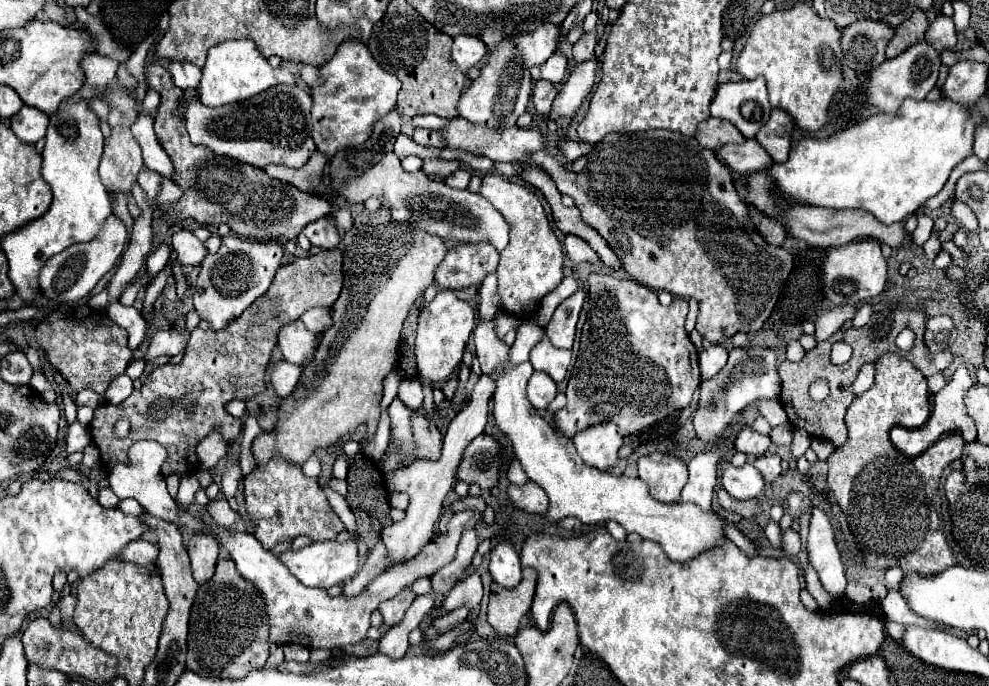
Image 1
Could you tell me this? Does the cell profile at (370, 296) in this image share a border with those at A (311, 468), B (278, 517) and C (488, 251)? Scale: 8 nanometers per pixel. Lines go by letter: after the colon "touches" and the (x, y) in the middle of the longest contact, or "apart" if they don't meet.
A: touches (306, 460)
B: touches (283, 460)
C: touches (439, 263)

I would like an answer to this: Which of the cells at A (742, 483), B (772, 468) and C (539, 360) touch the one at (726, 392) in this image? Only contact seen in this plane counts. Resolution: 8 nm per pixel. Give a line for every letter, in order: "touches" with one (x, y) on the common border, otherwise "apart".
A: apart
B: apart
C: apart

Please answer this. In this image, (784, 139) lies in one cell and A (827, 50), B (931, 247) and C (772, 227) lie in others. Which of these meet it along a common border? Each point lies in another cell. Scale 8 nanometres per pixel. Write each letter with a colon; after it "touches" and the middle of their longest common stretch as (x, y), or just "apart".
A: touches (786, 113)
B: apart
C: apart

